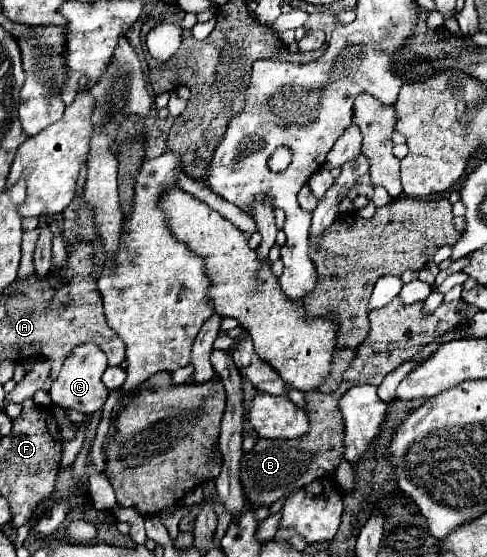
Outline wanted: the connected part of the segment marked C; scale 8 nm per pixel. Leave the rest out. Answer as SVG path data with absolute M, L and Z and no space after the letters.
M90 343L82 345L82 347L76 347L68 355L68 359L66 359L66 363L64 363L58 379L52 381L52 387L50 387L50 399L52 399L52 403L58 405L58 407L62 407L62 409L74 409L74 411L84 413L84 415L100 411L104 407L106 399L108 399L108 393L110 393L104 387L104 383L100 381L100 377L106 371L106 367L108 367L106 355L100 351L100 347L90 345Z

